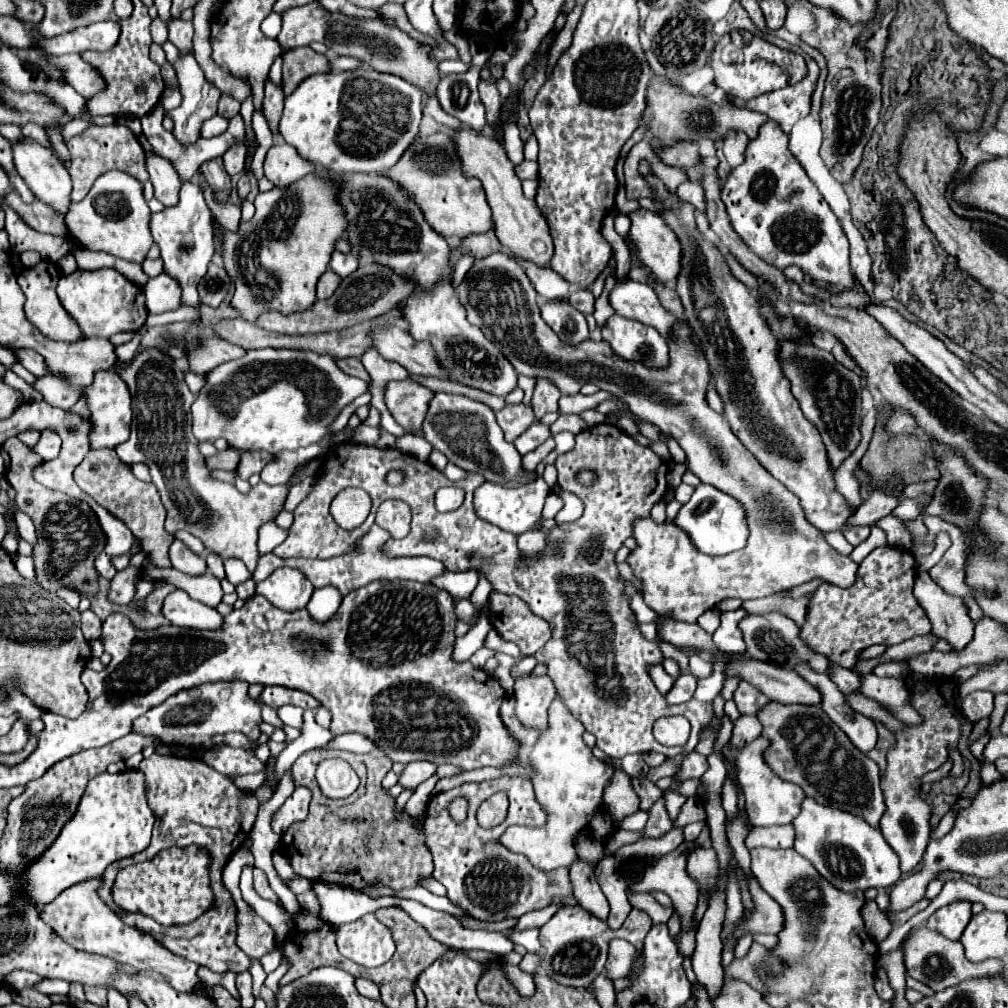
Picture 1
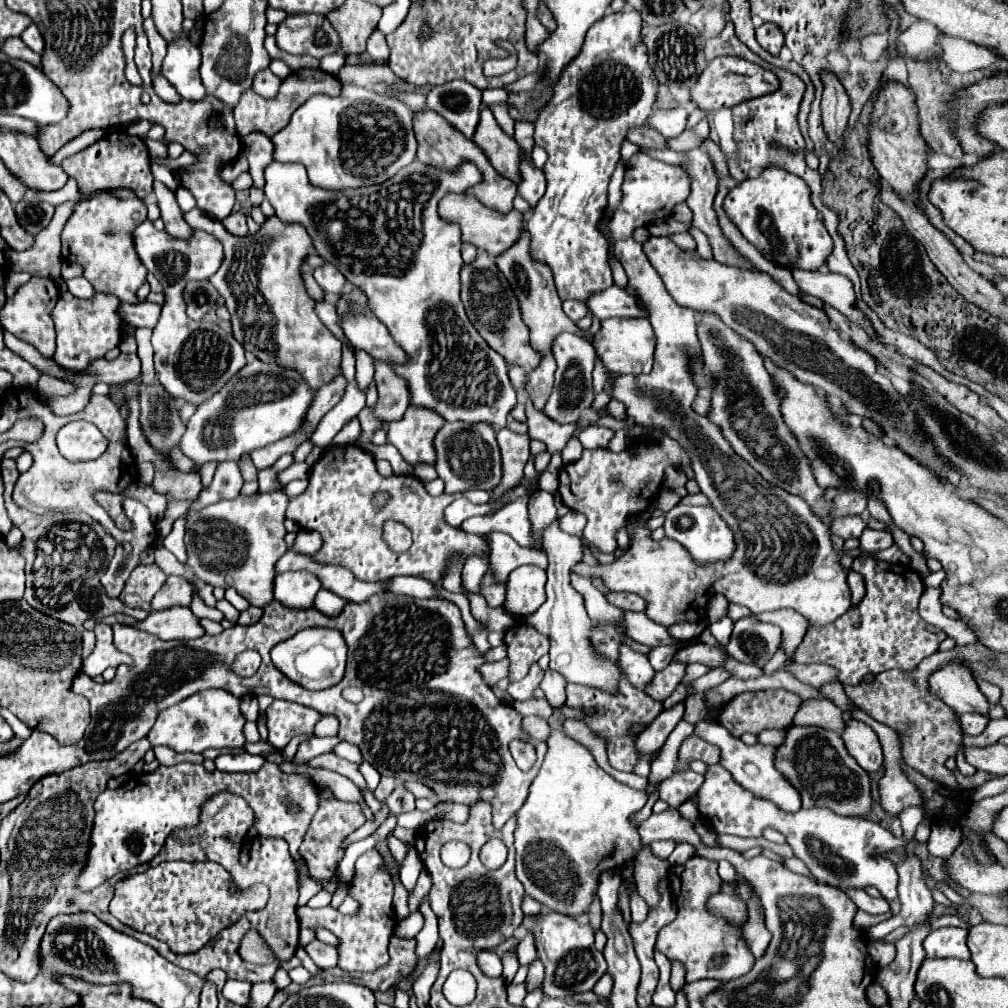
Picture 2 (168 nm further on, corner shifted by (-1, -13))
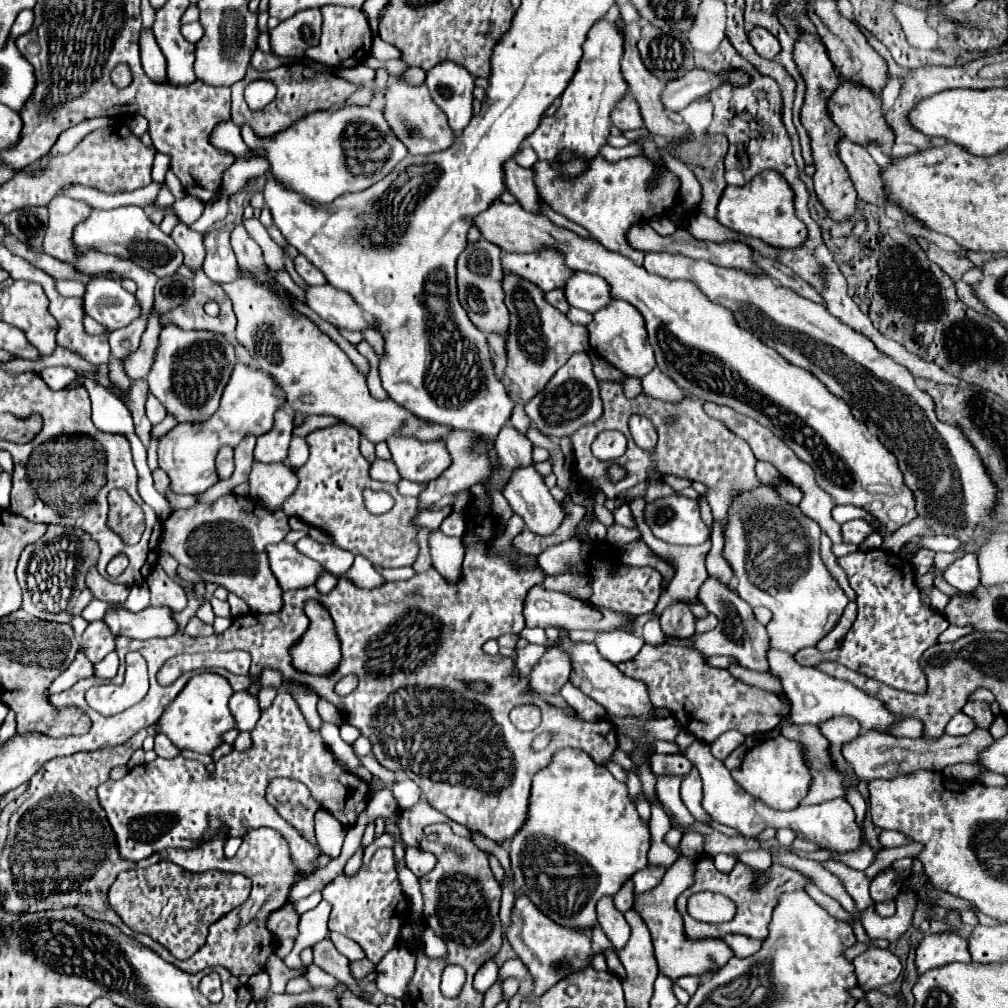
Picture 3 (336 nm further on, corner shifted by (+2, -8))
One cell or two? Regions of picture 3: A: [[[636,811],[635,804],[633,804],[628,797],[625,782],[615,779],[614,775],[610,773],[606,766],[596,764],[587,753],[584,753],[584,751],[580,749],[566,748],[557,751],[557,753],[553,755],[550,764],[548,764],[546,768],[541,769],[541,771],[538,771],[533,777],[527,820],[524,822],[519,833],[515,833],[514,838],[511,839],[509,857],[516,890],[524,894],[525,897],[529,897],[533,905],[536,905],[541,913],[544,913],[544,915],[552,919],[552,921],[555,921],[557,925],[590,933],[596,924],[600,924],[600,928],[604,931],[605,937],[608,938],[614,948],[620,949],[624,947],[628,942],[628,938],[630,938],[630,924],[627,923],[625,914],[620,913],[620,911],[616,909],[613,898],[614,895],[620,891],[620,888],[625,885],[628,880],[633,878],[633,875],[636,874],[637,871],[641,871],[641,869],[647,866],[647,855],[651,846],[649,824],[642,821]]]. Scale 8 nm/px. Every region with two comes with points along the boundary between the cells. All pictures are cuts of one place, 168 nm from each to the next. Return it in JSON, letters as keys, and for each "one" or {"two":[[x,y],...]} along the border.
{"A":{"two":[[612,898],[603,896],[597,902],[597,923]]}}

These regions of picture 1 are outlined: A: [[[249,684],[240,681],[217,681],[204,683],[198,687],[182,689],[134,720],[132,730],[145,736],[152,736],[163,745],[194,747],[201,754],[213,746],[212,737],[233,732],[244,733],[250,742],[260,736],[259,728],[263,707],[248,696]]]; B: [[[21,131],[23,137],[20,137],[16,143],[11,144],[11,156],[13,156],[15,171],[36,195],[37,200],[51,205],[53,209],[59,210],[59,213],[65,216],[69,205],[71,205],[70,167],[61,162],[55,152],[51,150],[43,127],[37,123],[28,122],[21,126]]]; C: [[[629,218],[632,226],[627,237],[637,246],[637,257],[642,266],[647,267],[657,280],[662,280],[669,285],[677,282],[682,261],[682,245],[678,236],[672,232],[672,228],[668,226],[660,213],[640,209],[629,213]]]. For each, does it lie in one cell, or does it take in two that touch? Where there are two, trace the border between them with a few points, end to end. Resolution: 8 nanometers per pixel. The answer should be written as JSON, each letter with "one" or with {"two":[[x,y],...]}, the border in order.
{"A":"one","B":{"two":[[23,136],[32,137],[50,149]]},"C":"one"}

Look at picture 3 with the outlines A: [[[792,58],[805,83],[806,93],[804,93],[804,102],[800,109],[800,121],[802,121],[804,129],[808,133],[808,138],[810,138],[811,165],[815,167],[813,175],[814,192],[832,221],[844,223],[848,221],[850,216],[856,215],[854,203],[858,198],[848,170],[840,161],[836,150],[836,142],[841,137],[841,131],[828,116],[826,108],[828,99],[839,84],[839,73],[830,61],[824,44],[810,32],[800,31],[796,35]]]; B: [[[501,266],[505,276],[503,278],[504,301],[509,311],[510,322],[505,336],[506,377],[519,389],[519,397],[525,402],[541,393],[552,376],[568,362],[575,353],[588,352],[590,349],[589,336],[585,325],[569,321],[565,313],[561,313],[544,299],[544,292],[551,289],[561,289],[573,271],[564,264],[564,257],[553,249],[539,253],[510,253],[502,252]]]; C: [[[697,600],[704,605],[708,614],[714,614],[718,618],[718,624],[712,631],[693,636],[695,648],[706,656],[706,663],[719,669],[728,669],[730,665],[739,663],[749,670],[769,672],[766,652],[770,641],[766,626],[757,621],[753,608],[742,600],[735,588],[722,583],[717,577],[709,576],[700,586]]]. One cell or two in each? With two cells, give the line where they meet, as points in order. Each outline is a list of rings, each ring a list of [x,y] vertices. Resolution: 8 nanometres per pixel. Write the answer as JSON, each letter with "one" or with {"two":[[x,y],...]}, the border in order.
{"A":"one","B":{"two":[[505,274],[514,274],[529,280],[543,292]]},"C":{"two":[[707,658],[714,654],[731,655],[737,662]]}}

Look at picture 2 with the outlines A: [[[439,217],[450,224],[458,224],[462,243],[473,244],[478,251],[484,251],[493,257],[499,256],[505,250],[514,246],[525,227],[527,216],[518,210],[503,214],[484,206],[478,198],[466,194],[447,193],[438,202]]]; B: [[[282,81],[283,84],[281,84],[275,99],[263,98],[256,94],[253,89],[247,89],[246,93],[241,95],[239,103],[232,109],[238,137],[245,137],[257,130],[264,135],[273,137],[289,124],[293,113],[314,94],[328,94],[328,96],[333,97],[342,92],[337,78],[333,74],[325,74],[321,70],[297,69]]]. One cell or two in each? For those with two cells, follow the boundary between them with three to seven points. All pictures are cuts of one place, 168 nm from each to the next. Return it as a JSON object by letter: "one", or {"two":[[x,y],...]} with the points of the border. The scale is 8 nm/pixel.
{"A":"one","B":"one"}

